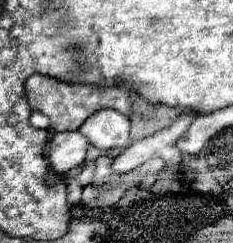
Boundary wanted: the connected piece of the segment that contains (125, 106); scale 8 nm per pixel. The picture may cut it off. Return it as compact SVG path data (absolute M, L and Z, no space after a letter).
M33 74L31 78L27 78L25 82L25 90L27 90L27 98L33 110L49 116L51 120L51 128L55 132L67 132L67 130L79 130L79 126L97 110L103 108L113 108L121 114L125 114L127 118L133 116L133 102L129 98L129 92L119 88L119 86L111 86L111 88L99 88L99 86L79 86L79 84L65 84L65 82L57 82L55 78L47 78L41 74Z

